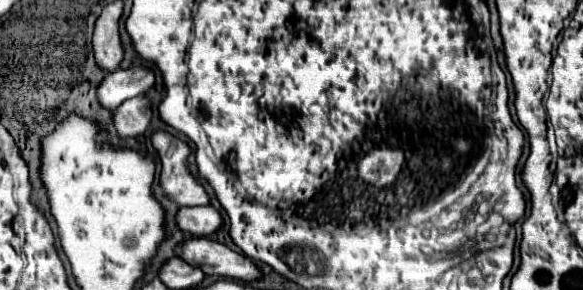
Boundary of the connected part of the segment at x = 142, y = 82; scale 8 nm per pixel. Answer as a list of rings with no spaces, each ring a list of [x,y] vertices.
[[[128,67],[128,69],[116,69],[104,77],[104,81],[98,87],[98,101],[106,109],[118,109],[126,99],[144,95],[152,89],[156,77],[154,71],[148,67]]]

